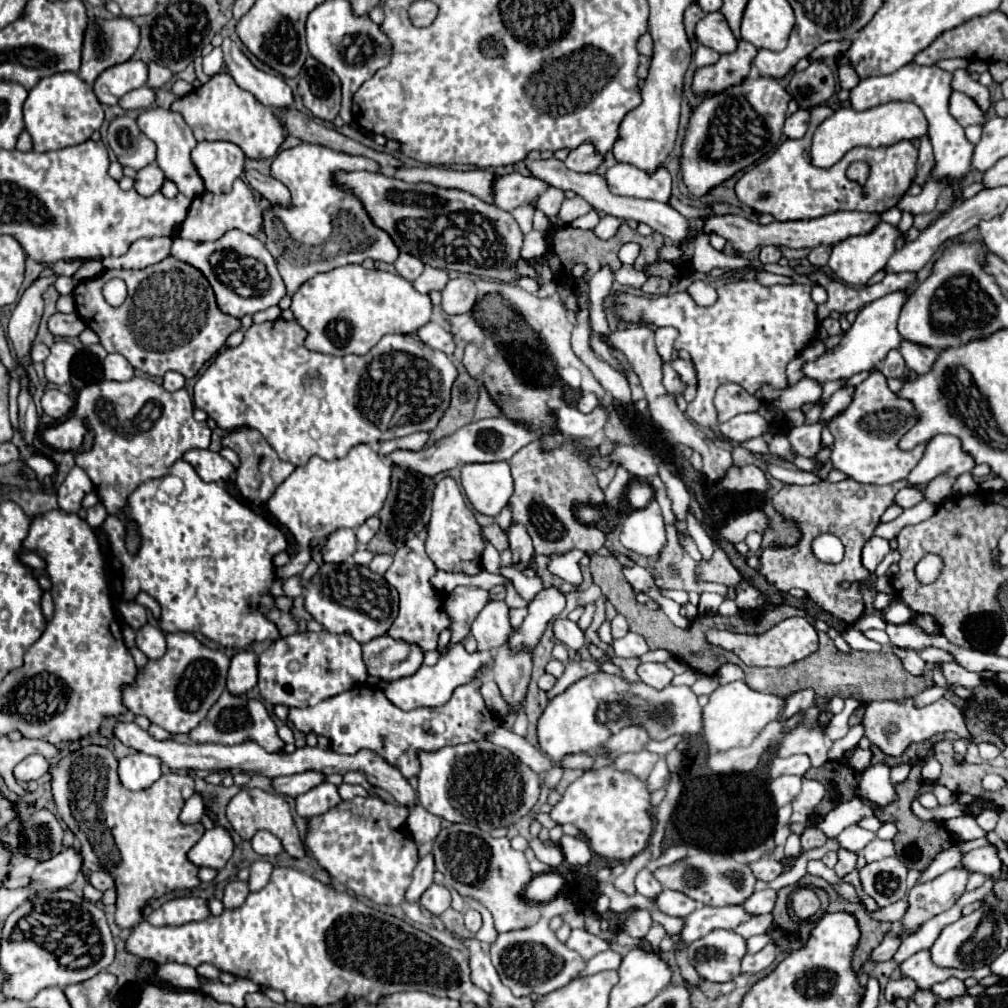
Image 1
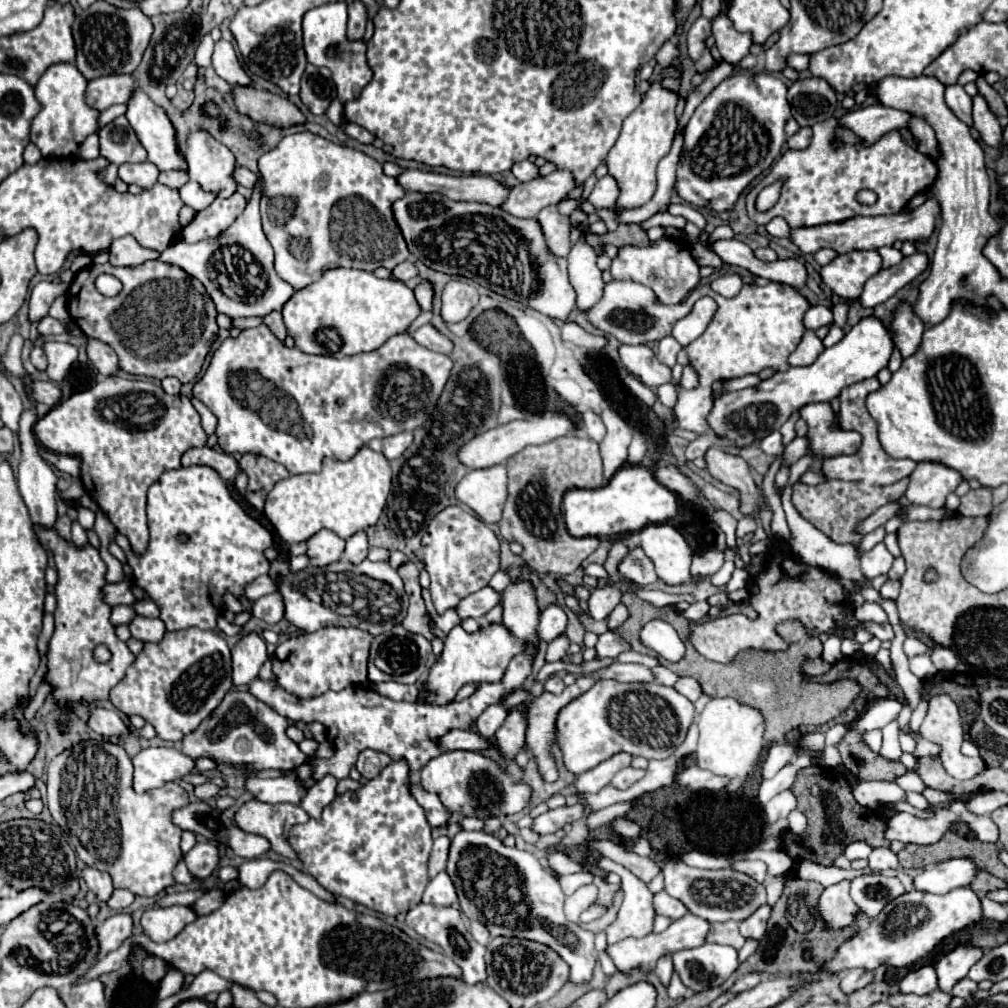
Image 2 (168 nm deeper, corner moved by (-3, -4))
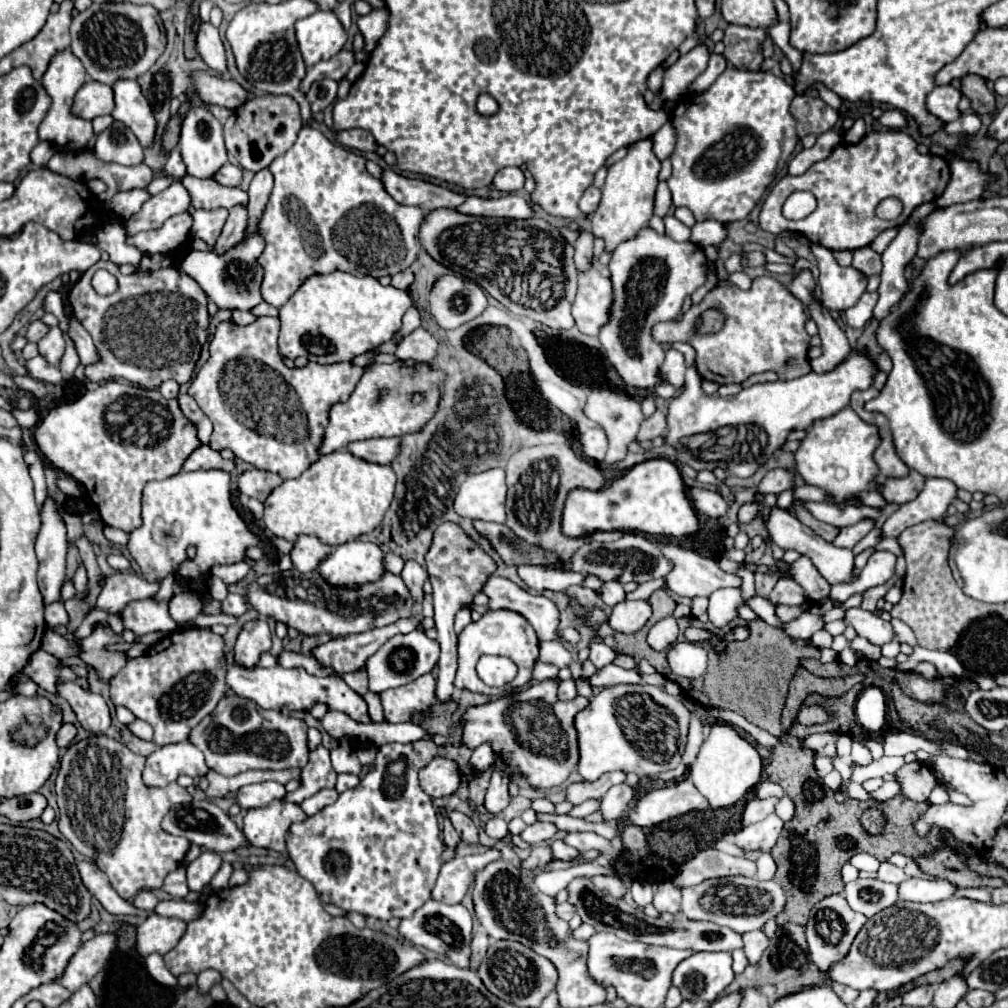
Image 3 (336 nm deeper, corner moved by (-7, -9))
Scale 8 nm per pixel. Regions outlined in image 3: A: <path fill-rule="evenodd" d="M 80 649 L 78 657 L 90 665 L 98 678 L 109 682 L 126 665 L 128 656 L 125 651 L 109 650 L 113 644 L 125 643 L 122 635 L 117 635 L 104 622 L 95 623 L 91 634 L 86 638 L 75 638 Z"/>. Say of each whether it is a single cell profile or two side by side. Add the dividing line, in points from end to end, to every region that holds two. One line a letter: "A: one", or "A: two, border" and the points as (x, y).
A: one

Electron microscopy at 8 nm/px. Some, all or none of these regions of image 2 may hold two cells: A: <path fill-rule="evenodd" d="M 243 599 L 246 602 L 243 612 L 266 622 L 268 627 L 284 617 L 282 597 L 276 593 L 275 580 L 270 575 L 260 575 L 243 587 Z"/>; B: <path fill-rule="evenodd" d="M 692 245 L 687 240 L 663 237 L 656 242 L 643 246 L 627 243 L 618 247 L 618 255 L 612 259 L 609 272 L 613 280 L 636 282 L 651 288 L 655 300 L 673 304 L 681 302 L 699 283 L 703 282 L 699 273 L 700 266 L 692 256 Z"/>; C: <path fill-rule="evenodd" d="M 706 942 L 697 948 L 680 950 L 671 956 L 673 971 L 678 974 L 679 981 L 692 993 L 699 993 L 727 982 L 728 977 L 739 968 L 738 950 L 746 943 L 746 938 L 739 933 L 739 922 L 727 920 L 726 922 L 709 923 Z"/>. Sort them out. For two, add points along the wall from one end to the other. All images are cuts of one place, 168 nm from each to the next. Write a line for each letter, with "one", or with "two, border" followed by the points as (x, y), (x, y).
A: two, border (275, 592), (271, 591), (252, 602), (246, 603)
B: one
C: two, border (706, 942), (731, 945), (737, 950)

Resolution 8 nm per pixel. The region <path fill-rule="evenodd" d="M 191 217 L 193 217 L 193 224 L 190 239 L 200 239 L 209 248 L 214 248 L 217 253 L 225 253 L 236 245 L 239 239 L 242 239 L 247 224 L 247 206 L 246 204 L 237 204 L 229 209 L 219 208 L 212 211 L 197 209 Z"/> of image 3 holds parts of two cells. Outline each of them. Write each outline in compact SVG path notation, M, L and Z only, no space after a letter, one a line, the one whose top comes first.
M237 204L229 208L229 217L224 224L221 235L219 235L216 244L213 245L217 253L225 253L231 247L242 239L243 231L247 224L247 206L246 204Z
M227 208L212 211L197 209L192 213L191 217L193 217L193 224L190 239L200 239L209 248L213 248L229 217L229 210Z

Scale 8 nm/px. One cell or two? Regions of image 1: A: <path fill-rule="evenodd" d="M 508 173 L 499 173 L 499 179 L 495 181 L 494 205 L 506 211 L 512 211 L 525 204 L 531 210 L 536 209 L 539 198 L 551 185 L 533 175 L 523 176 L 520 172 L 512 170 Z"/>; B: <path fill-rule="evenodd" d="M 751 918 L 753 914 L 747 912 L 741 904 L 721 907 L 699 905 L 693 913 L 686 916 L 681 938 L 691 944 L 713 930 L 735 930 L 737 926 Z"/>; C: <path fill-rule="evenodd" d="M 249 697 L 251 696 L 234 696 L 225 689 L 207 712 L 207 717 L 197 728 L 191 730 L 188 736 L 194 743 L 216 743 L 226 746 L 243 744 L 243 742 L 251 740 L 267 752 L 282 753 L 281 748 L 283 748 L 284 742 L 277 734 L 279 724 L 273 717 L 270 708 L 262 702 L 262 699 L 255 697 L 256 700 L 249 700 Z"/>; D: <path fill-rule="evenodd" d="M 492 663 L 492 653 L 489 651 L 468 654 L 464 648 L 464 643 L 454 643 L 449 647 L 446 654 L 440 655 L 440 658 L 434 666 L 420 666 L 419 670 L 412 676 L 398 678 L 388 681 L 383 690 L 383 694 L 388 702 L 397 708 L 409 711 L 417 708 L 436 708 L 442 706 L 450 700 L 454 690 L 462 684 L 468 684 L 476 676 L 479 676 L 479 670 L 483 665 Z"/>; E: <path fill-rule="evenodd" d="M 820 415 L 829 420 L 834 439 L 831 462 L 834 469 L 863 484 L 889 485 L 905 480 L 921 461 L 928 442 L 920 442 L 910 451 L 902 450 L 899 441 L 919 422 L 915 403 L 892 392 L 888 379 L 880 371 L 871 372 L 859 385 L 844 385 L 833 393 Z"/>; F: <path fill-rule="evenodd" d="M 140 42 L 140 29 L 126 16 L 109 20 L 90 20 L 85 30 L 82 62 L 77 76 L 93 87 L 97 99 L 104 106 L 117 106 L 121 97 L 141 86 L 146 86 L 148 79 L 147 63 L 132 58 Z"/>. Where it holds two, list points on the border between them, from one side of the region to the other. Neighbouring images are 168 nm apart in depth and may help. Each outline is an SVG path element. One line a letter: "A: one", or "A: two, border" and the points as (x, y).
A: one
B: one
C: one
D: one
E: two, border (857, 385), (848, 406), (831, 419)
F: two, border (131, 58), (107, 67), (94, 80), (93, 86)

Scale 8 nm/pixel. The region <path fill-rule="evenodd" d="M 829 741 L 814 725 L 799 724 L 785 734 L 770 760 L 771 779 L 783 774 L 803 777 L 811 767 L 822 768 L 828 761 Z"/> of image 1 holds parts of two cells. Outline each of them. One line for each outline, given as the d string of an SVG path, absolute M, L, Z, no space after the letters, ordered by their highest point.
M799 724L794 730L785 734L783 740L774 750L774 756L786 757L792 754L807 754L812 767L822 768L828 761L829 741L814 729L814 725Z
M792 754L792 756L776 757L773 756L773 762L770 760L771 779L777 778L783 774L793 774L803 777L812 767L810 758L807 754Z

